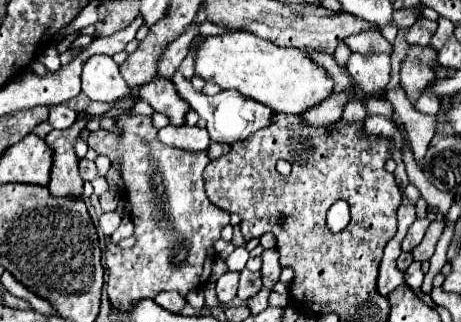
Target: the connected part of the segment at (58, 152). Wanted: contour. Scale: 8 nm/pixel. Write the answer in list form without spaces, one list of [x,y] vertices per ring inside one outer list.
[[[88,119],[76,121],[70,129],[58,131],[54,129],[46,143],[54,151],[54,165],[52,165],[52,177],[48,183],[48,191],[56,197],[82,197],[82,177],[78,175],[78,157],[74,153],[74,141],[84,129]]]

